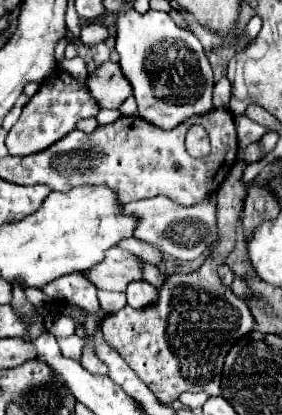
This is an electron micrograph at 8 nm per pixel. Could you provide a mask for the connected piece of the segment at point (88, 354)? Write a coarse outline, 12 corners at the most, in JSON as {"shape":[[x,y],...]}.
{"shape":[[86,340],[80,363],[89,372],[108,374],[108,366]]}

